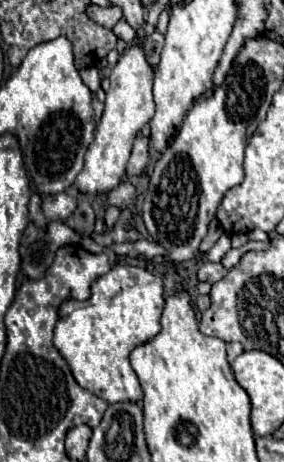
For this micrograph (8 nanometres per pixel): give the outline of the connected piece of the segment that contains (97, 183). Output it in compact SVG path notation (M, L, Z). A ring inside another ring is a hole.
M138 42L128 46L120 56L118 64L110 72L110 90L106 92L104 112L96 126L96 134L92 144L84 156L84 168L76 176L74 188L84 194L108 194L108 190L122 184L126 174L126 164L130 158L132 142L140 128L148 124L154 116L154 100L152 100L152 76L154 70L146 60L144 50Z

